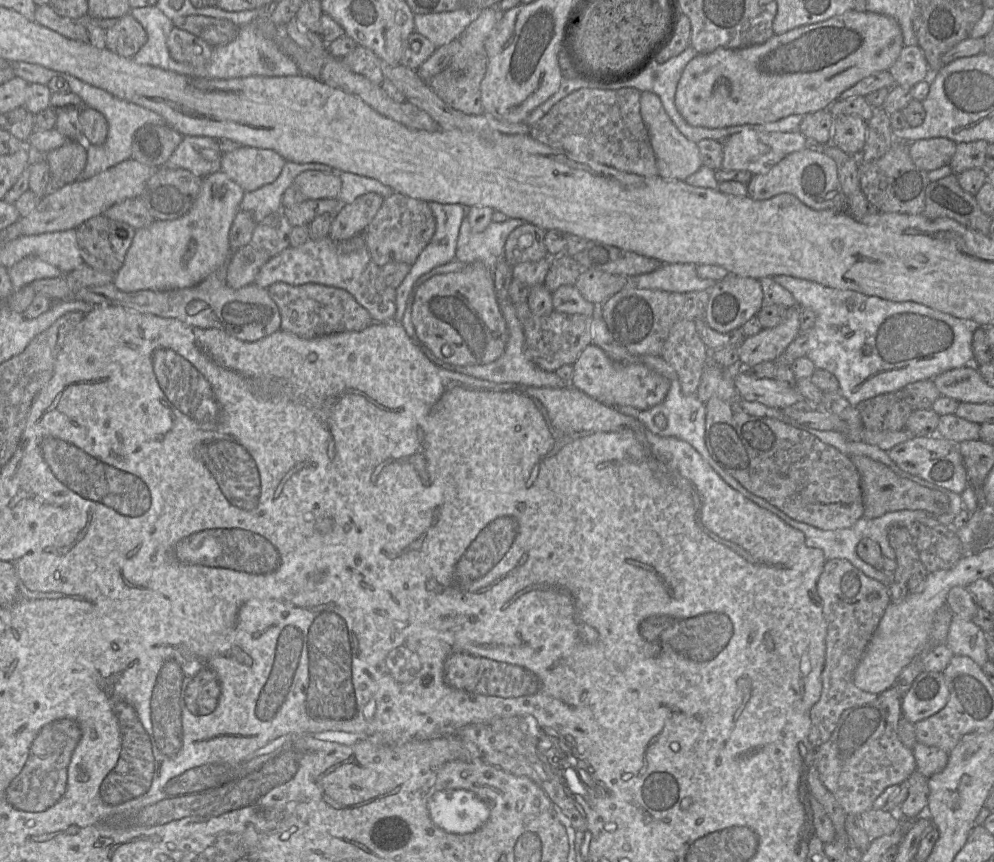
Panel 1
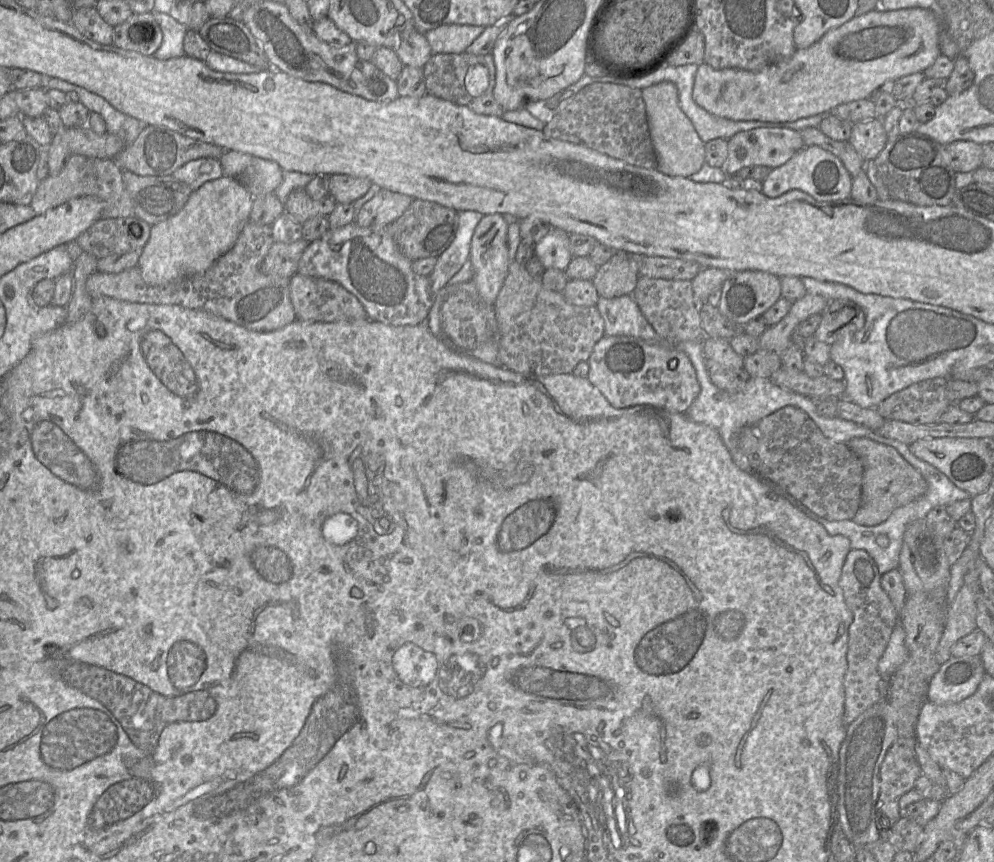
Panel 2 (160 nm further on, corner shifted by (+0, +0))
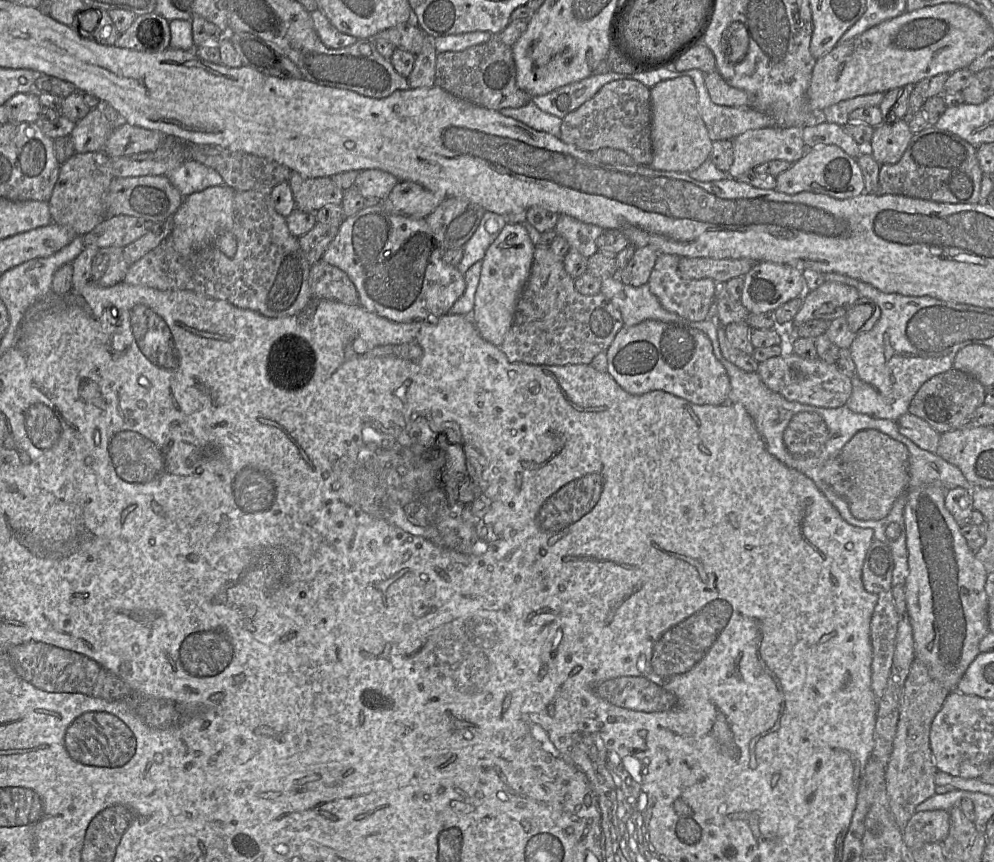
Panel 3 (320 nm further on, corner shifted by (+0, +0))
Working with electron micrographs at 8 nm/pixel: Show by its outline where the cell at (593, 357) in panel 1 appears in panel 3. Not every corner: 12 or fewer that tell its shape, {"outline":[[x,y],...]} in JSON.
{"outline":[[688,322],[623,327],[607,373],[631,395],[728,402],[730,379]]}

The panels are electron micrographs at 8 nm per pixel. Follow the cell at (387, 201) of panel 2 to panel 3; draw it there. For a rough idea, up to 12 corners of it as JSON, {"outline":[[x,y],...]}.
{"outline":[[400,181],[381,203],[391,213],[425,218],[446,198]]}

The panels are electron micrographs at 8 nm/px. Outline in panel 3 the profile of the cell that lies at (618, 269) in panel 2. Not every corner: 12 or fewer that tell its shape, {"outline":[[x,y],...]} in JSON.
{"outline":[[636,248],[616,273],[626,285],[646,284],[659,254]]}

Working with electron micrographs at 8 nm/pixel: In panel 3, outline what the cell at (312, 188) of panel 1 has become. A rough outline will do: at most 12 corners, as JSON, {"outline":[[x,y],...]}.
{"outline":[[378,169],[357,171],[365,199],[384,200],[400,181]]}

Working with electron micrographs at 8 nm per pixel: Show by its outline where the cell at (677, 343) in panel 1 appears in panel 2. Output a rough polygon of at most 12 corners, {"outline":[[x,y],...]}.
{"outline":[[640,276],[632,296],[669,345],[706,338],[690,280]]}

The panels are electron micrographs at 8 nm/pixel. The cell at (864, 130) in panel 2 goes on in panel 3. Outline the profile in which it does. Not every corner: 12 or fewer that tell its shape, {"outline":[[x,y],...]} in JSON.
{"outline":[[907,122],[874,128],[865,150],[881,165],[901,159],[912,135]]}

